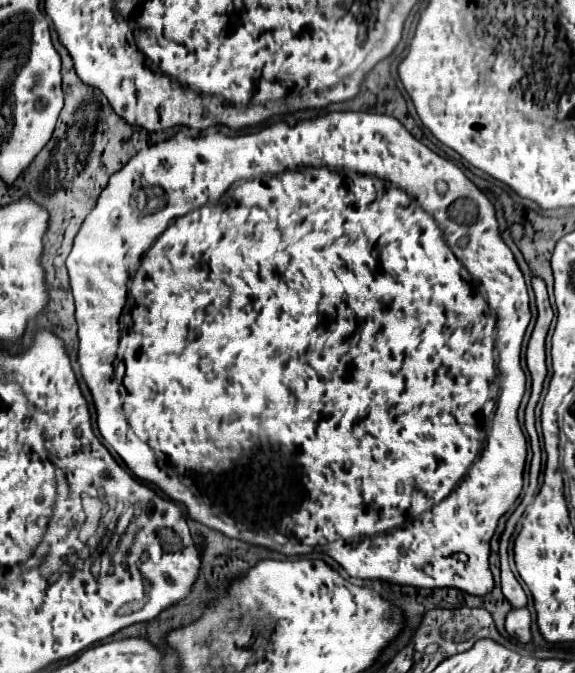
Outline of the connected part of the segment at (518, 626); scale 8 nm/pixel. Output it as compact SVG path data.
M512 608L506 616L506 632L520 642L530 642L530 612L526 608Z

